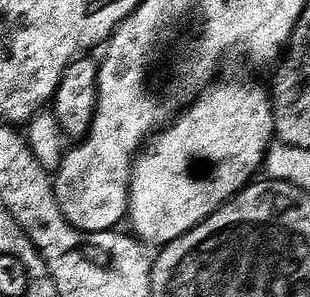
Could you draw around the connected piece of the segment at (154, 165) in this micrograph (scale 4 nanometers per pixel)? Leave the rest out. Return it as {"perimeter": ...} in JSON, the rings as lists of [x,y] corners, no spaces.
{"perimeter":[[[218,79],[208,84],[165,129],[158,130],[138,150],[138,156],[134,158],[134,163],[130,166],[130,194],[128,195],[128,203],[126,204],[126,217],[128,218],[128,222],[130,221],[130,226],[128,226],[129,232],[137,237],[139,241],[150,247],[164,246],[172,239],[184,235],[184,231],[196,227],[196,223],[203,221],[212,211],[216,211],[225,201],[229,201],[239,189],[243,189],[251,178],[257,174],[254,173],[257,169],[259,172],[260,166],[263,164],[266,156],[266,150],[270,148],[274,136],[271,94],[265,88],[262,90],[254,81],[221,81],[221,79]]]}

